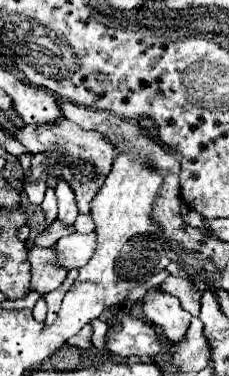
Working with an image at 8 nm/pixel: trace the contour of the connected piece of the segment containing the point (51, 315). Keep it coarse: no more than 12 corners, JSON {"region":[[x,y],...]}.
{"region":[[70,270],[56,290],[44,294],[48,309],[46,326],[54,324],[64,294],[70,290],[78,270]]}

